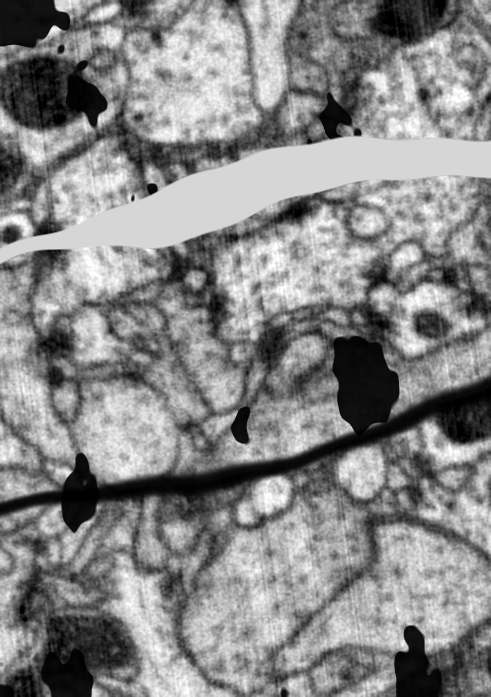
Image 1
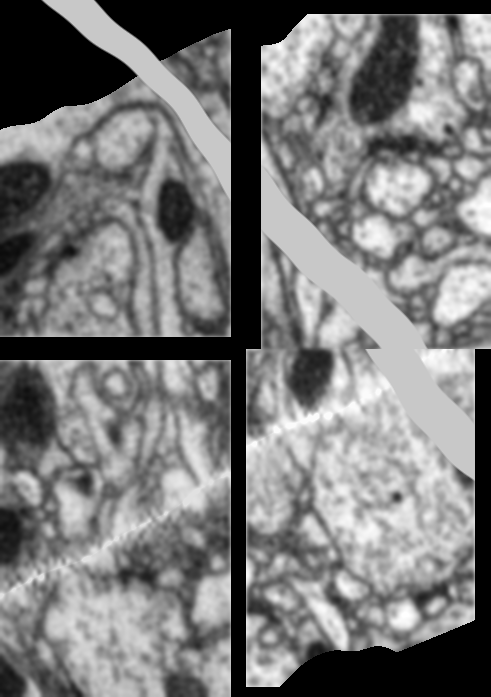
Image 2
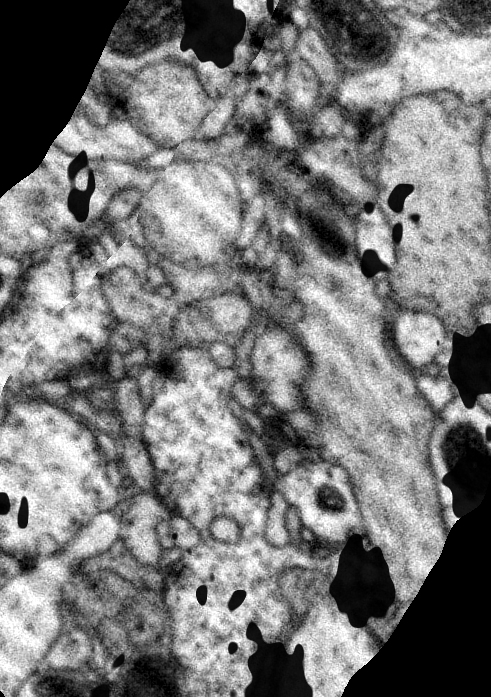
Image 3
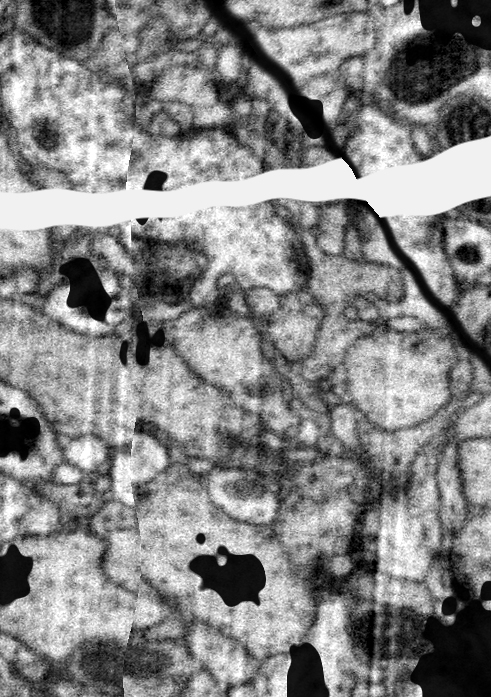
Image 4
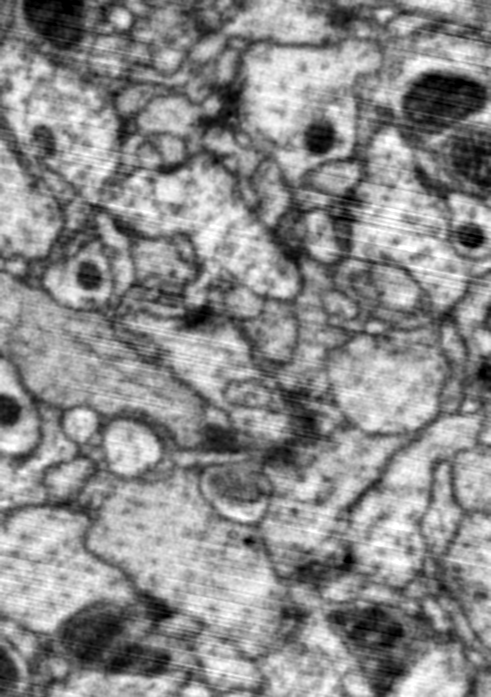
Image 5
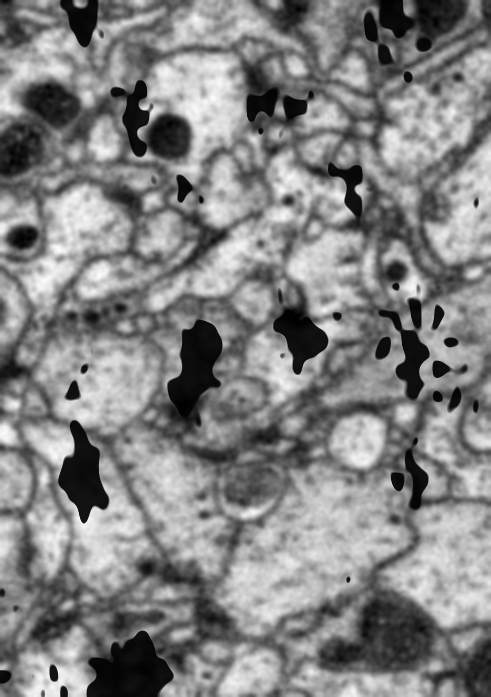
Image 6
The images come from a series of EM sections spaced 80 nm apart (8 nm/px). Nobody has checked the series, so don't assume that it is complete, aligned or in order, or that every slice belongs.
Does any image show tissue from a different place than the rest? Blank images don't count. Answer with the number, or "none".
2

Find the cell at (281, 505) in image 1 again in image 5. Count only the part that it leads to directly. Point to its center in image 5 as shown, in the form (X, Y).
(237, 494)

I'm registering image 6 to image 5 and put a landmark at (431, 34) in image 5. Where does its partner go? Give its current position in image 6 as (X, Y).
(59, 34)

